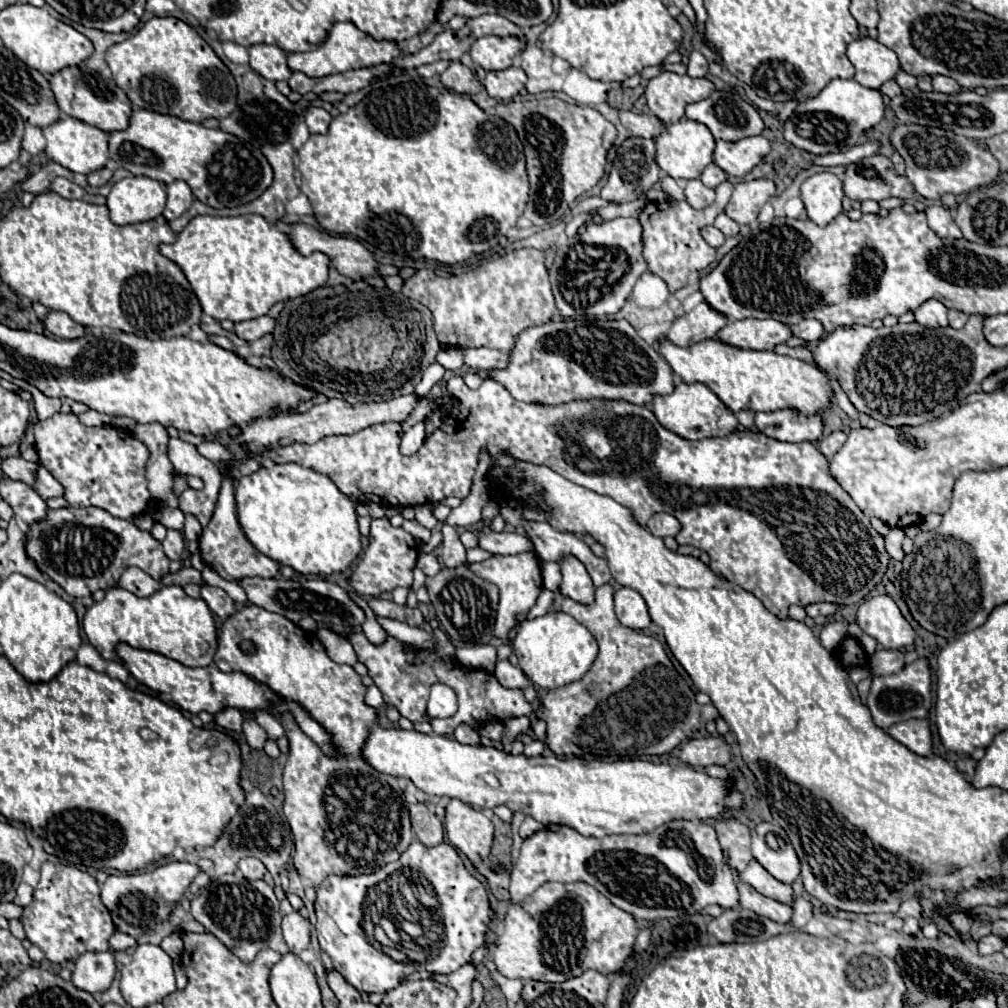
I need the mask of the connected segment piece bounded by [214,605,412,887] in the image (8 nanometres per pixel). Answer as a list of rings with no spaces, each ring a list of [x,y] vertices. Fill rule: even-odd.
[[[246,605],[222,623],[218,631],[218,649],[214,655],[214,663],[220,671],[242,671],[256,681],[268,685],[276,695],[298,701],[320,725],[326,727],[338,749],[340,759],[328,759],[320,751],[320,747],[312,739],[308,739],[292,721],[282,721],[290,739],[290,755],[284,767],[284,815],[296,843],[292,863],[298,875],[310,879],[314,887],[318,887],[328,875],[370,873],[390,861],[396,861],[400,853],[412,843],[410,817],[398,779],[378,773],[360,757],[360,747],[364,745],[368,731],[378,715],[376,709],[364,703],[366,687],[362,685],[360,675],[350,665],[334,663],[326,655],[316,633],[306,631],[300,625],[294,625],[284,615],[266,611],[258,605]],[[242,641],[254,643],[254,653],[244,653],[240,649]]]

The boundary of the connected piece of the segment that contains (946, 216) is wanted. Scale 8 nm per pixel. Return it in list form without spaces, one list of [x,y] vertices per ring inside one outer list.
[[[930,205],[930,207],[924,209],[924,213],[926,213],[930,229],[936,235],[940,235],[940,237],[954,237],[954,239],[962,237],[958,225],[954,223],[954,219],[952,219],[952,215],[950,215],[950,211],[946,207],[942,207],[942,205]]]

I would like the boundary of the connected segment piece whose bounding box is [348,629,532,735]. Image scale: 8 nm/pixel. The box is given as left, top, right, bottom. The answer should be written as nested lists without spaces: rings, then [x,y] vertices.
[[[442,629],[432,631],[434,645],[430,649],[418,649],[414,645],[402,643],[394,637],[386,637],[384,643],[374,645],[364,633],[350,633],[348,641],[352,643],[358,661],[368,667],[368,675],[374,685],[382,691],[384,703],[394,705],[402,717],[412,723],[422,721],[426,717],[426,701],[430,695],[430,687],[434,683],[446,683],[458,695],[458,713],[444,721],[432,721],[436,735],[452,735],[460,723],[480,727],[486,721],[506,721],[518,715],[532,715],[532,703],[526,701],[524,693],[518,689],[506,689],[498,683],[498,679],[484,669],[470,669],[464,665],[456,665],[456,647],[450,643]]]

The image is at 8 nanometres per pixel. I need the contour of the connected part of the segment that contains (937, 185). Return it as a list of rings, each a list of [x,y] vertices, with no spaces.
[[[898,125],[892,133],[892,147],[906,161],[906,177],[914,189],[930,201],[938,201],[946,193],[968,195],[970,191],[996,183],[1000,175],[998,159],[984,145],[942,127]]]

